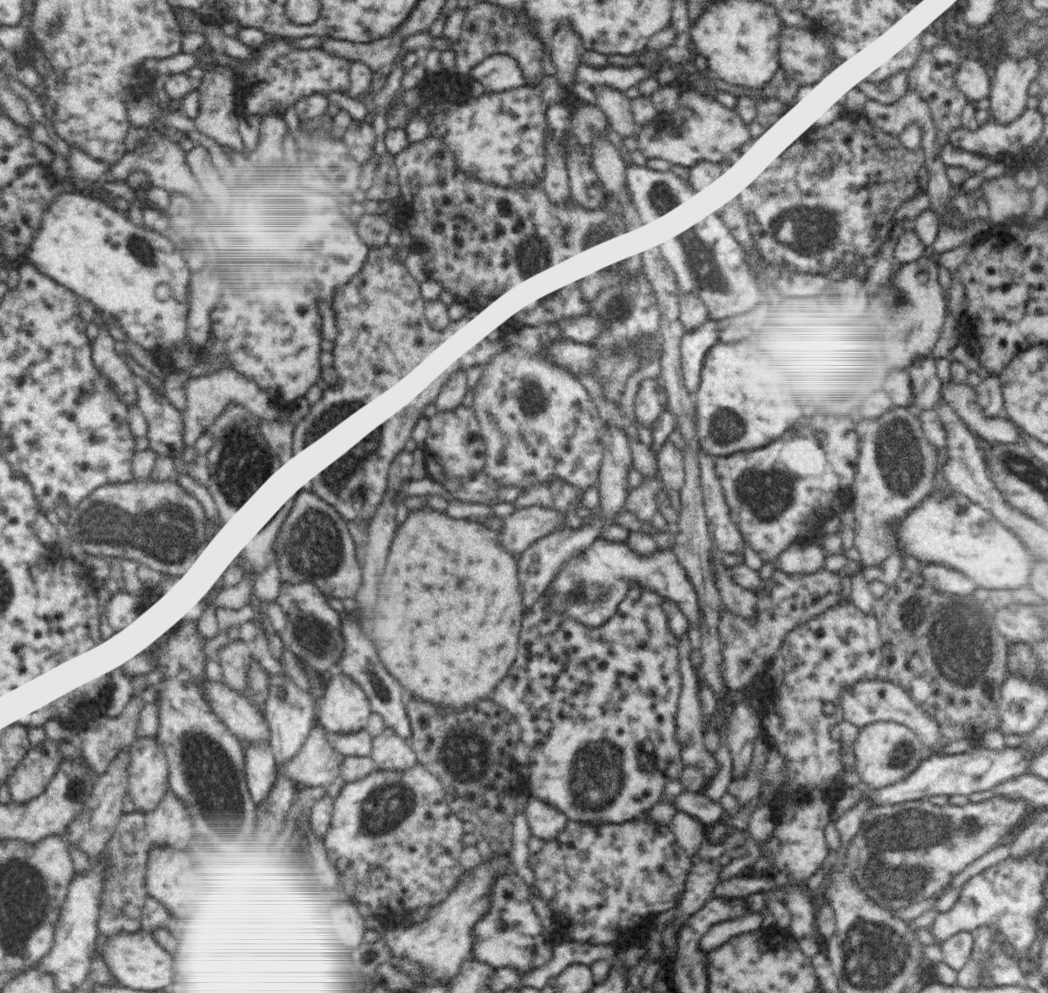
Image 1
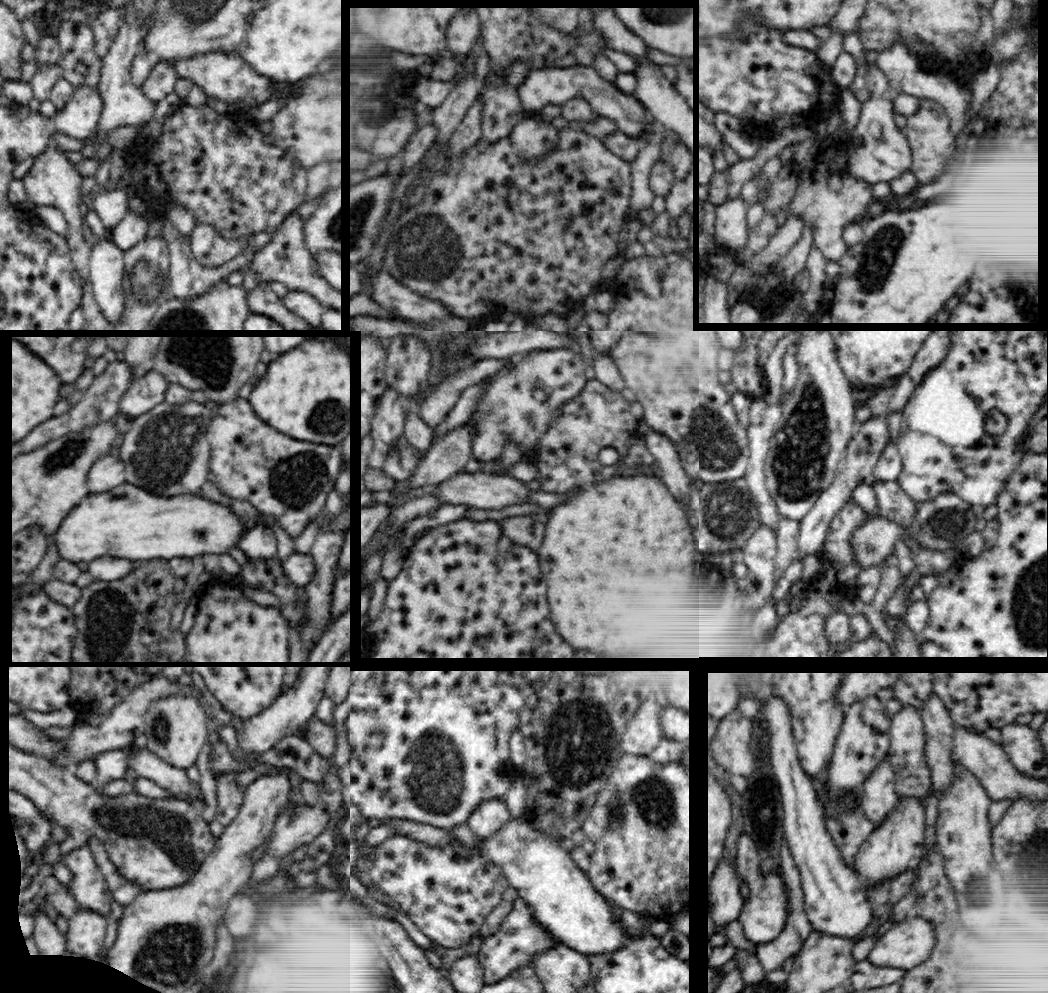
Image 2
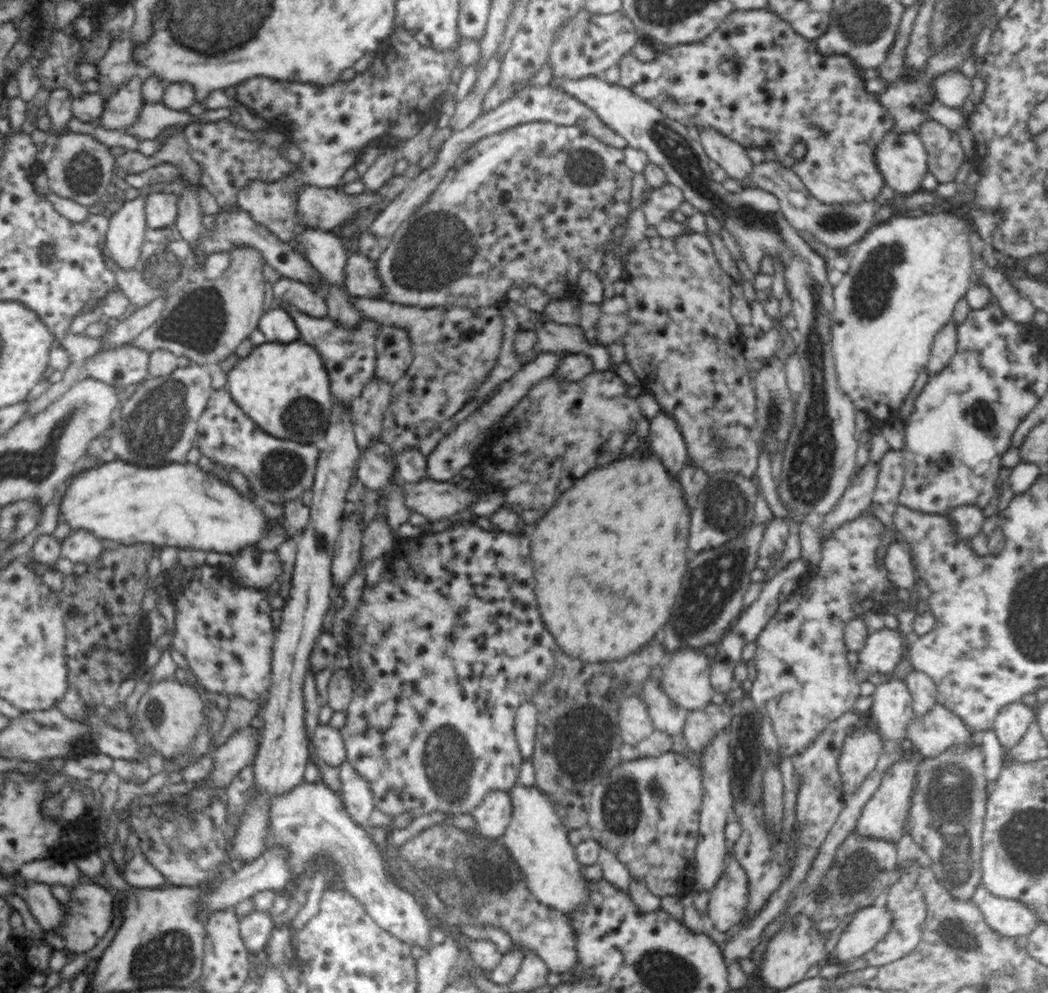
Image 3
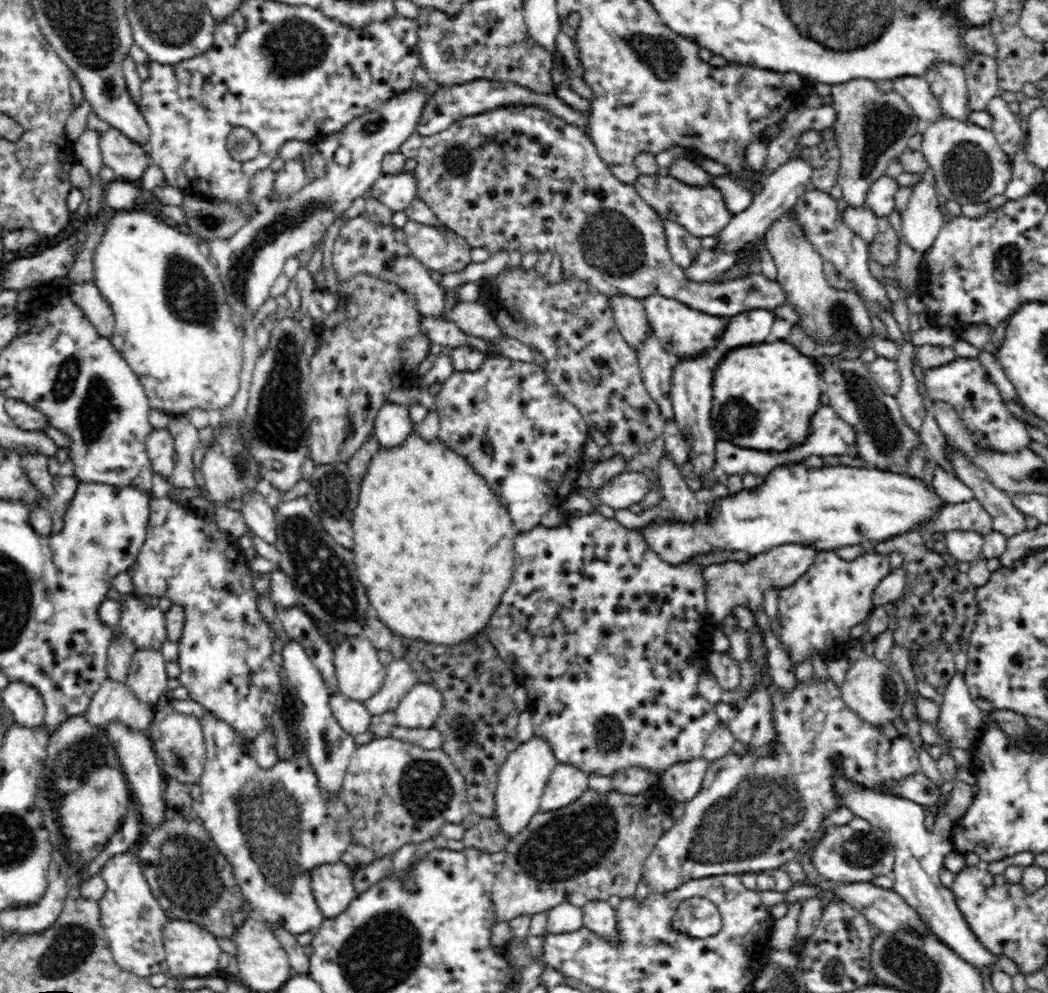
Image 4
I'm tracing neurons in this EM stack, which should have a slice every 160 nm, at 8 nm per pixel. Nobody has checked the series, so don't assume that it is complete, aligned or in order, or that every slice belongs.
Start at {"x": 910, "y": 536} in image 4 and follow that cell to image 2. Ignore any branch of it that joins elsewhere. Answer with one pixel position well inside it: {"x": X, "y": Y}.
{"x": 123, "y": 638}

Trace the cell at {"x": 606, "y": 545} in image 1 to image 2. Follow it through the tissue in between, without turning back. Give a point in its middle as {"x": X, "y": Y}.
{"x": 294, "y": 708}

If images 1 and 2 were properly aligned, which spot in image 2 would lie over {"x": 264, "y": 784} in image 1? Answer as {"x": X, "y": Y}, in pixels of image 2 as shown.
{"x": 800, "y": 780}

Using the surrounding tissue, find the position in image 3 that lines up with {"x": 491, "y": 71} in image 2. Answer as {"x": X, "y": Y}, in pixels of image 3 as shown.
{"x": 500, "y": 76}

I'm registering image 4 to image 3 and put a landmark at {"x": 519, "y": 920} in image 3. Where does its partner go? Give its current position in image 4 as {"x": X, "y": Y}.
{"x": 532, "y": 899}

